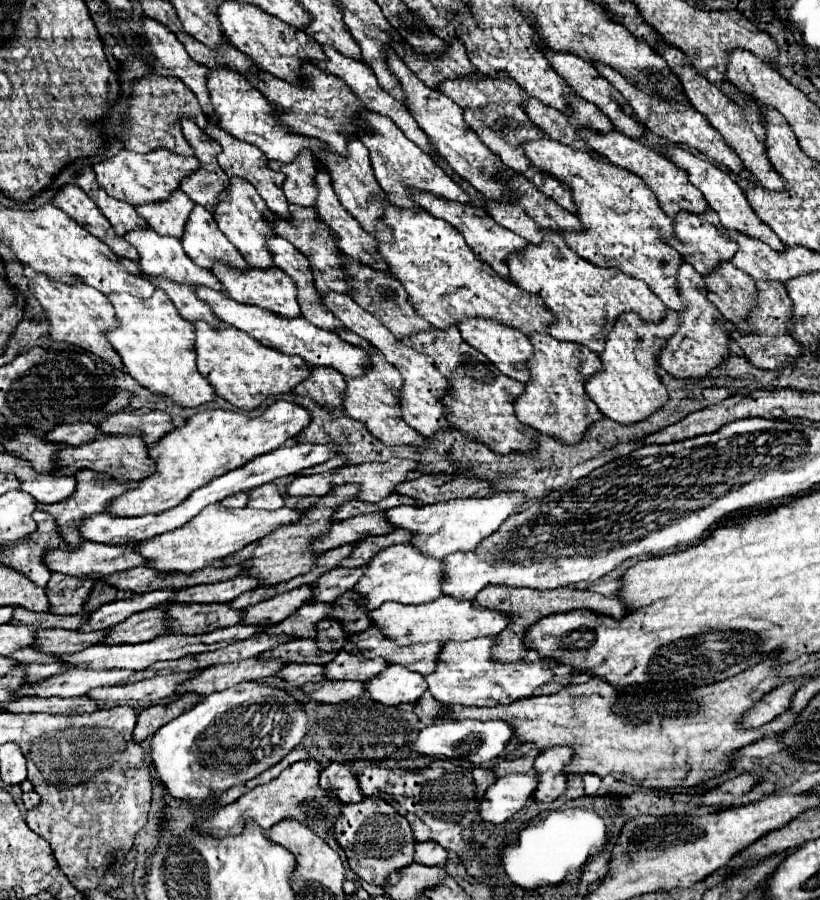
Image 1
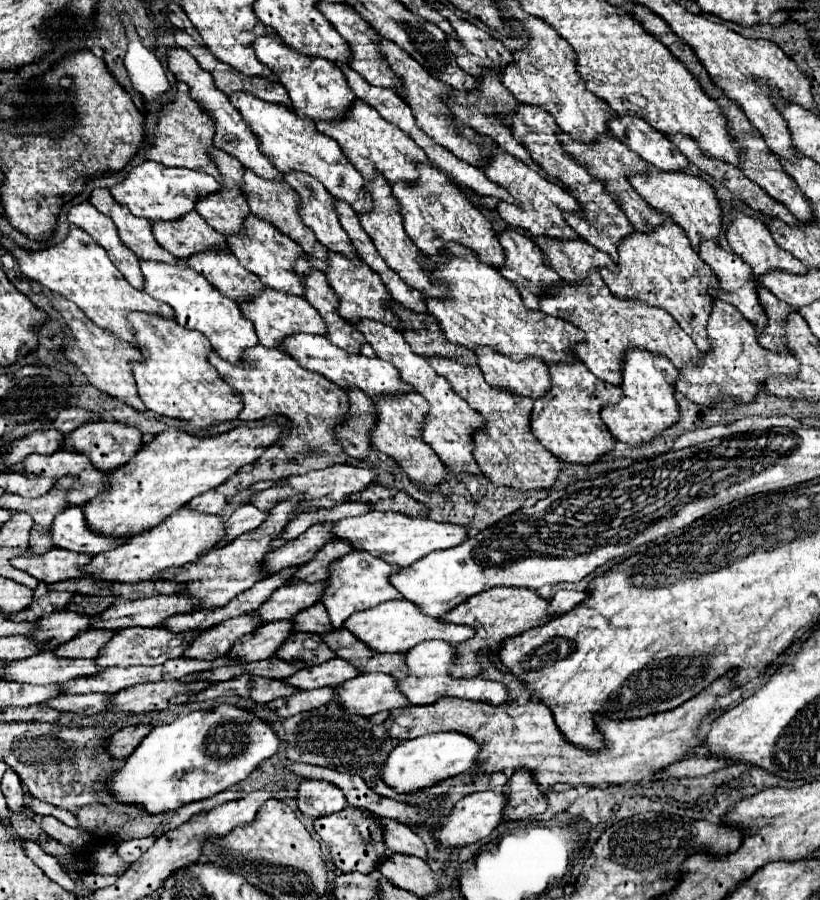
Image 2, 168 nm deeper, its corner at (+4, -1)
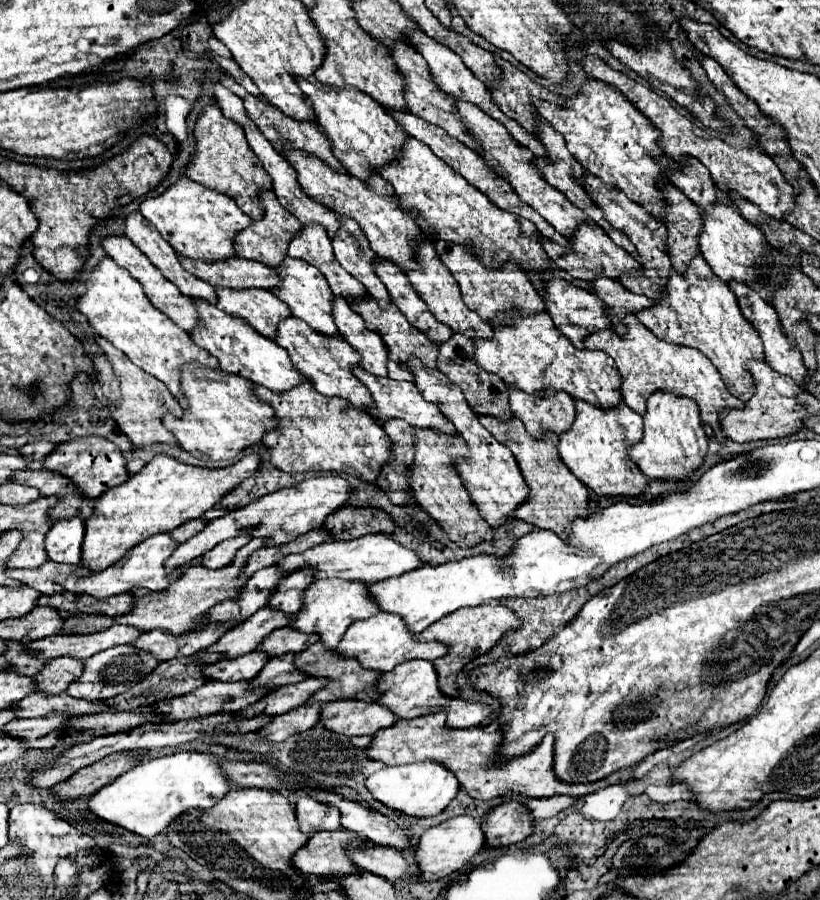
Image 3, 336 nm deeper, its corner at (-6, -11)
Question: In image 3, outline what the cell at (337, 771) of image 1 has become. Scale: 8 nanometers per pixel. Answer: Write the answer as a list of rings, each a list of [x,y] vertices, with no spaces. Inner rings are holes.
[[[303,794],[297,800],[297,820],[303,832],[341,828],[341,812],[331,804],[311,798],[309,794]]]

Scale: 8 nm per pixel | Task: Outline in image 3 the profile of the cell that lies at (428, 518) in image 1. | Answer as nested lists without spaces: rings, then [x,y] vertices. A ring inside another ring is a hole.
[[[365,534],[351,540],[331,540],[317,544],[305,552],[289,554],[283,560],[279,560],[279,566],[285,572],[293,572],[305,566],[317,568],[317,578],[345,578],[345,580],[367,580],[367,582],[379,582],[385,578],[401,576],[405,572],[411,572],[415,568],[421,568],[425,562],[413,552],[411,548],[405,548],[389,534]]]

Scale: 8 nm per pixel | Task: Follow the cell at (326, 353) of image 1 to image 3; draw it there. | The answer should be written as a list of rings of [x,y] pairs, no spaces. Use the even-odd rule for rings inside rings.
[[[359,364],[351,368],[353,376],[367,386],[367,390],[373,396],[373,404],[367,406],[367,412],[375,418],[375,422],[383,424],[389,418],[401,418],[411,426],[421,426],[421,428],[443,428],[443,432],[455,432],[453,424],[443,416],[443,412],[439,410],[439,406],[435,402],[427,402],[423,400],[421,392],[415,388],[413,382],[399,382],[399,380],[391,380],[387,376],[375,376],[367,370],[363,370]]]

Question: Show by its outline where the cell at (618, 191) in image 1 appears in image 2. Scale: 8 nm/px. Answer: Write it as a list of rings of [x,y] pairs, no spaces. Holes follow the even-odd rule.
[[[669,218],[661,228],[655,228],[655,232],[633,232],[619,244],[619,274],[609,272],[607,268],[601,268],[599,274],[617,298],[637,298],[649,306],[665,308],[665,312],[669,312],[695,340],[701,352],[711,350],[705,326],[713,310],[713,296],[709,290],[717,288],[717,278],[713,270],[709,270],[709,266],[693,252],[685,232]]]

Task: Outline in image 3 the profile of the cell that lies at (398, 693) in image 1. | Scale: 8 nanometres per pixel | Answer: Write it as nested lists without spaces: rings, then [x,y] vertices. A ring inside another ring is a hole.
[[[345,698],[323,704],[321,724],[333,732],[343,732],[345,736],[373,736],[377,730],[395,724],[397,716],[383,704],[373,700]]]

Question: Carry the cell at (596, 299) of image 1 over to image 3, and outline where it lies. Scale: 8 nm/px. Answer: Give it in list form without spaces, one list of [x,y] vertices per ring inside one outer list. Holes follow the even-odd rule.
[[[627,314],[623,318],[623,324],[625,324],[625,334],[623,336],[619,336],[613,328],[605,328],[605,330],[589,334],[583,340],[585,348],[599,348],[615,360],[617,370],[621,374],[619,392],[623,396],[623,402],[629,408],[633,408],[635,412],[643,414],[645,400],[653,390],[659,390],[659,388],[673,390],[681,396],[693,398],[699,404],[703,422],[711,424],[715,436],[719,440],[723,440],[725,434],[721,432],[719,422],[717,422],[719,410],[723,410],[723,408],[743,408],[743,402],[727,390],[719,372],[713,368],[711,360],[695,348],[689,348],[689,346],[683,346],[683,344],[671,344],[671,342],[665,342],[665,340],[657,338],[649,328],[645,328],[631,314]]]

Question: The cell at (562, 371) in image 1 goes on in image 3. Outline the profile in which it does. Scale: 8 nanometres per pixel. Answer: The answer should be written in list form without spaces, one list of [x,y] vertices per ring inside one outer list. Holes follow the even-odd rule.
[[[575,400],[575,422],[571,424],[571,428],[567,432],[559,434],[559,442],[557,442],[557,450],[559,456],[563,460],[563,464],[585,484],[589,486],[595,494],[599,496],[637,496],[643,490],[647,490],[647,476],[639,470],[639,466],[635,462],[631,462],[627,448],[639,440],[639,436],[643,436],[643,418],[633,412],[625,402],[619,402],[613,408],[599,408],[591,402],[585,400]]]

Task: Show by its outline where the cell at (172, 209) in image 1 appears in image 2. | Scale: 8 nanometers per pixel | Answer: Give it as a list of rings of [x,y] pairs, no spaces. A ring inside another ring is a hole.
[[[191,212],[175,222],[153,222],[153,234],[159,246],[163,246],[167,252],[171,252],[177,258],[189,258],[201,250],[209,250],[209,246],[221,246],[223,250],[229,250],[225,246],[225,236],[213,230],[197,212]]]

